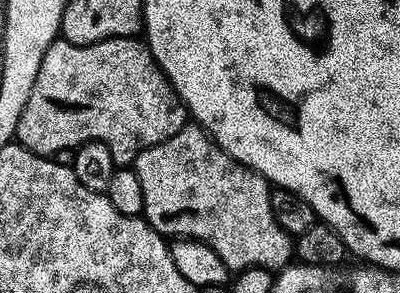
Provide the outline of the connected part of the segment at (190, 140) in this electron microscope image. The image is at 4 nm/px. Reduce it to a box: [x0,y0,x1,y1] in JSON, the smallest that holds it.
[134,122,293,274]

